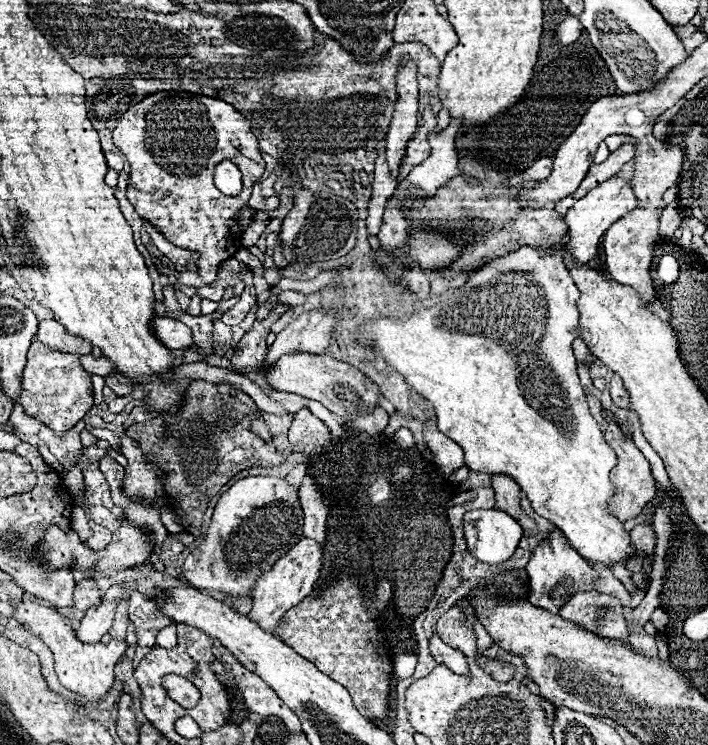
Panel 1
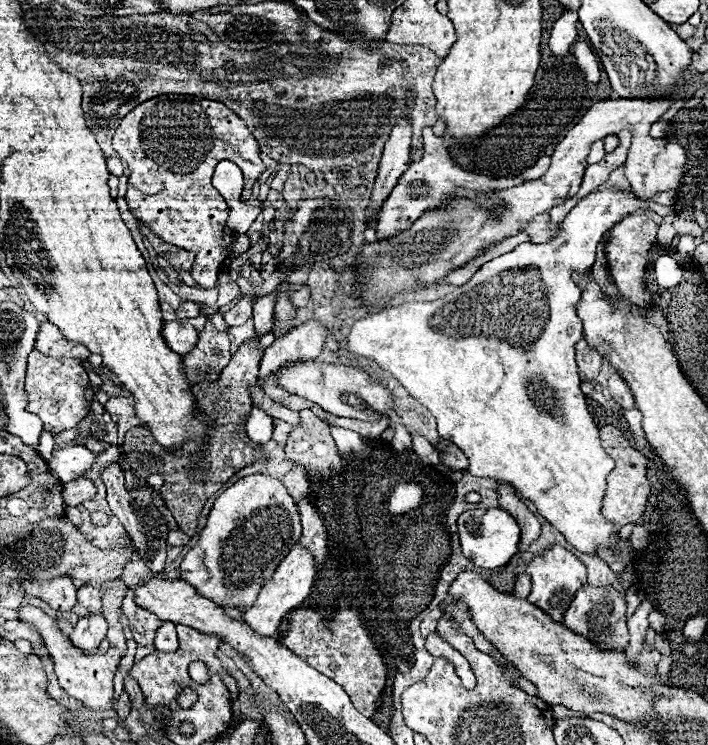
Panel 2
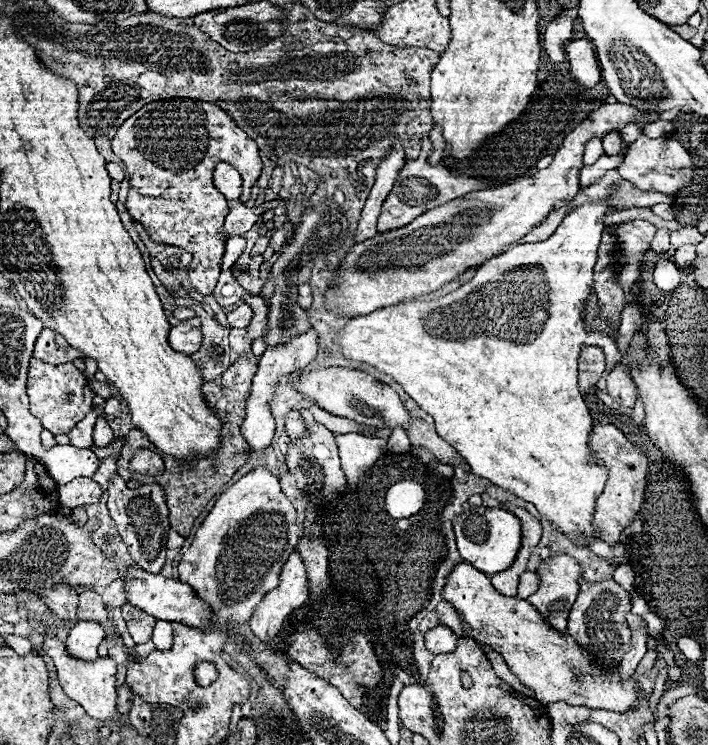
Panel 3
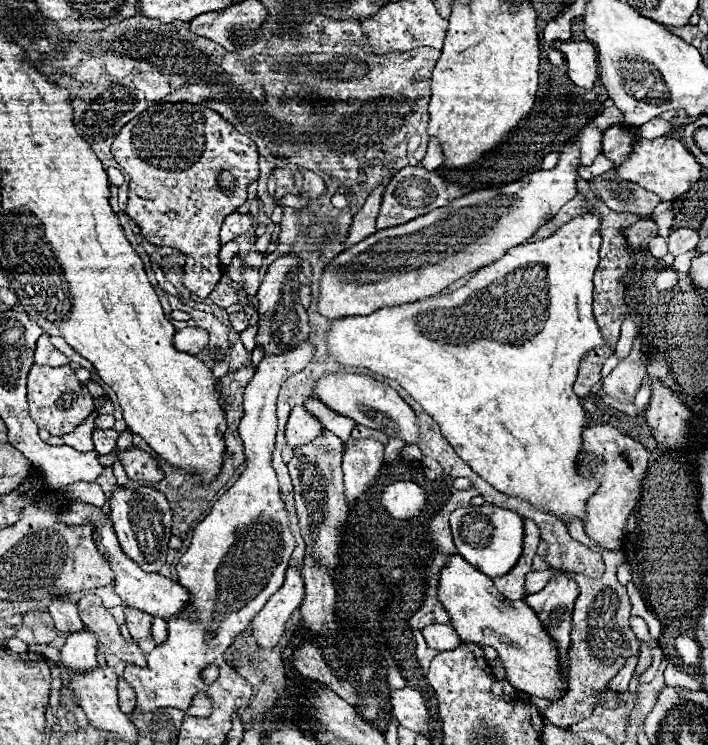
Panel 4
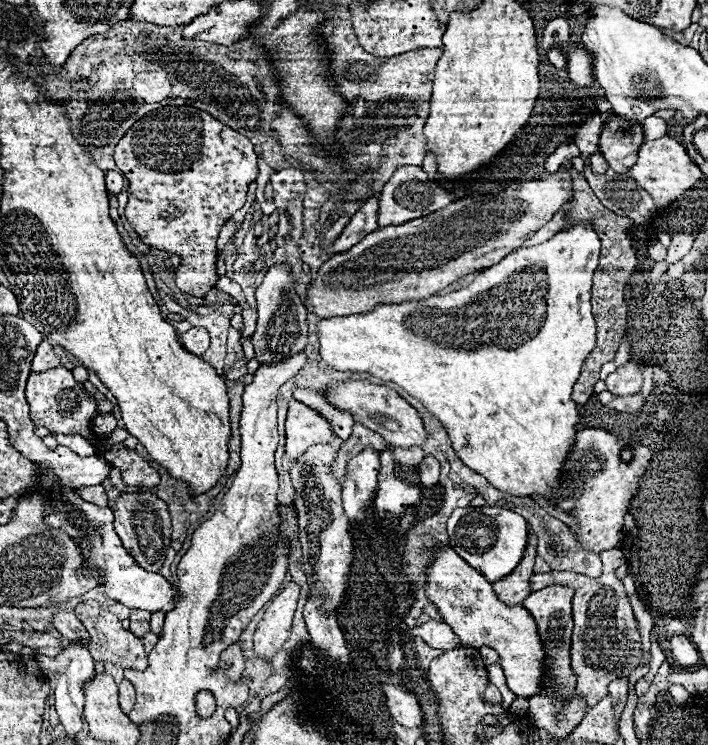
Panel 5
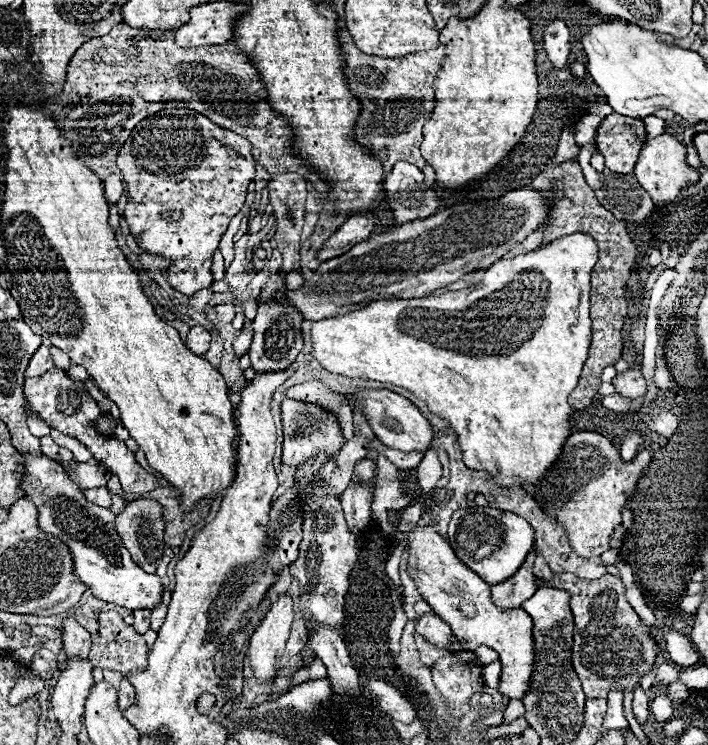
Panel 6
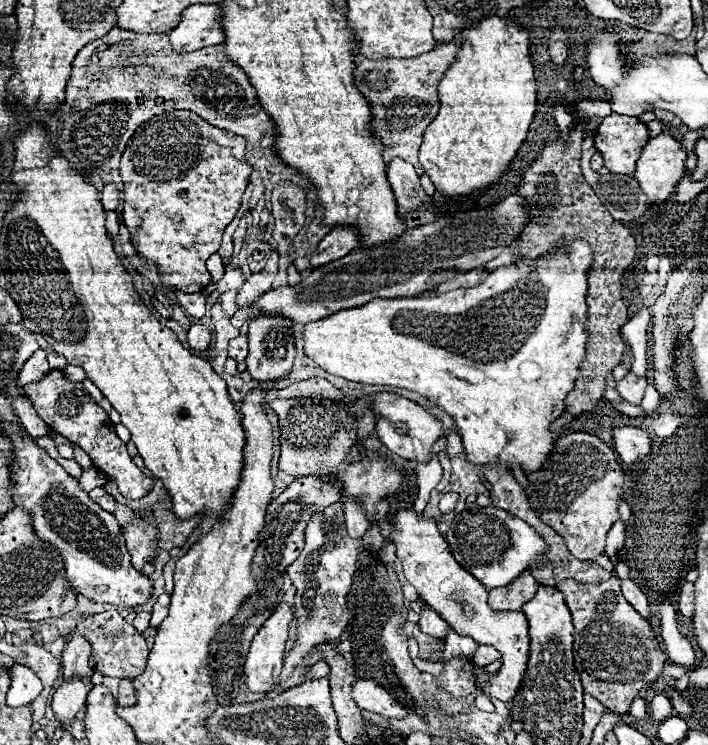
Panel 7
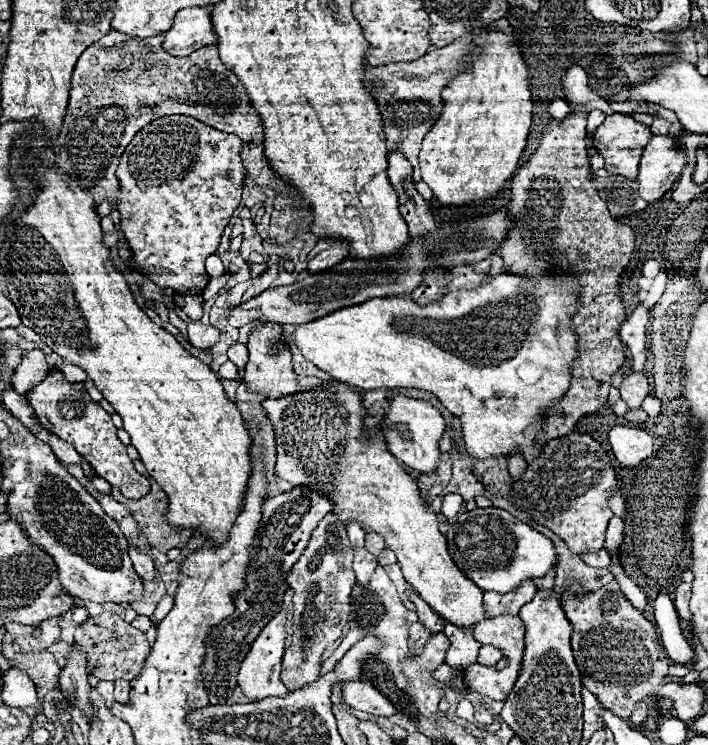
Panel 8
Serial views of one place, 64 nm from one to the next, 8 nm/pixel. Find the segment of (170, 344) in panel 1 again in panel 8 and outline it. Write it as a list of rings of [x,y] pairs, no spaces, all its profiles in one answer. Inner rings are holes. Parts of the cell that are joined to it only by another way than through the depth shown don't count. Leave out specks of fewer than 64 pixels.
[[[193,321],[187,326],[187,338],[194,348],[208,350],[218,342],[220,330],[213,326],[203,325],[200,321]]]

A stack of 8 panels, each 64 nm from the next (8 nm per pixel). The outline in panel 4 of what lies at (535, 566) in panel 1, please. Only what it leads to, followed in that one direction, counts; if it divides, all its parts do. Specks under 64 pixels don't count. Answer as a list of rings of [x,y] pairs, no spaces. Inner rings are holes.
[[[566,576],[552,578],[544,590],[526,596],[526,604],[534,608],[548,636],[556,642],[560,658],[560,674],[568,678],[568,648],[572,630],[572,608],[578,598],[578,586]]]

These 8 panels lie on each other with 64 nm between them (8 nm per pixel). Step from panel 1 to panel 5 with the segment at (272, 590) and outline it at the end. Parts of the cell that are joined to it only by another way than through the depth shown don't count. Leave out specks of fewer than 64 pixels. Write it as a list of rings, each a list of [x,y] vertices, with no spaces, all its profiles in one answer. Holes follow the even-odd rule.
[[[290,582],[268,606],[256,632],[254,632],[254,652],[260,660],[270,662],[278,652],[282,652],[284,642],[290,636],[292,614],[300,596],[298,584]]]

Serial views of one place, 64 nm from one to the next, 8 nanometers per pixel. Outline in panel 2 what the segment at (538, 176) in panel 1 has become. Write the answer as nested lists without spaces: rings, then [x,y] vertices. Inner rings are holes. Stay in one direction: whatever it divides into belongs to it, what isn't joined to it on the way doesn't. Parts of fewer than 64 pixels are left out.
[[[430,128],[422,130],[422,138],[430,138],[430,142],[424,142],[424,156],[418,162],[410,162],[408,170],[402,174],[402,178],[398,180],[398,184],[394,186],[392,194],[386,198],[380,216],[378,216],[378,226],[376,226],[376,236],[378,238],[390,238],[394,234],[400,234],[404,230],[408,230],[422,212],[436,208],[442,200],[446,200],[448,196],[452,196],[458,188],[464,190],[501,190],[510,186],[516,186],[526,180],[534,180],[538,178],[542,172],[548,170],[550,160],[540,158],[535,165],[531,166],[520,176],[510,176],[508,178],[488,178],[488,176],[480,176],[480,174],[470,174],[462,168],[454,168],[454,162],[448,158],[448,144],[450,138],[448,134],[444,134],[442,138],[434,136]]]

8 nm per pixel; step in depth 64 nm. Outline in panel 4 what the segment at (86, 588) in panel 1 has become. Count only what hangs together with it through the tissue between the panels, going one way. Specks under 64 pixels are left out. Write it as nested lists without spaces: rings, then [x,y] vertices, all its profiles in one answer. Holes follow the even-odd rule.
[[[86,594],[78,602],[78,612],[88,630],[92,630],[98,638],[96,652],[100,654],[114,654],[116,658],[124,660],[126,664],[146,666],[146,656],[142,654],[136,640],[124,640],[120,628],[112,614],[102,606],[102,600],[94,594]]]

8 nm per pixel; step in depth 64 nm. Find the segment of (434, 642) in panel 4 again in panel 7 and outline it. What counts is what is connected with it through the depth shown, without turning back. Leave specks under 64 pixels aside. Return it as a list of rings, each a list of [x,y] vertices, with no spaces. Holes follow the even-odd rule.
[[[424,604],[422,608],[422,614],[420,614],[420,630],[434,636],[434,638],[444,638],[446,636],[446,630],[448,630],[448,624],[430,608]]]

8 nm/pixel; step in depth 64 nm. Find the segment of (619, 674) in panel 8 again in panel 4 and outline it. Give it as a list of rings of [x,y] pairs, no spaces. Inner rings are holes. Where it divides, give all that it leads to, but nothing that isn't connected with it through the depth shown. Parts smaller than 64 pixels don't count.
[[[604,550],[602,552],[606,572],[600,580],[586,578],[584,574],[570,572],[566,576],[572,576],[572,580],[578,584],[580,594],[574,604],[572,612],[572,644],[570,644],[570,686],[564,700],[554,702],[546,710],[546,718],[554,726],[570,726],[574,722],[584,720],[588,714],[592,714],[592,708],[598,702],[598,696],[608,690],[608,682],[622,670],[626,660],[634,654],[638,654],[640,640],[630,628],[630,600],[626,594],[626,588],[616,580],[616,570],[626,562],[626,556],[622,550]],[[560,570],[531,571],[525,578],[526,595],[530,595],[542,590],[552,576],[558,576]]]

